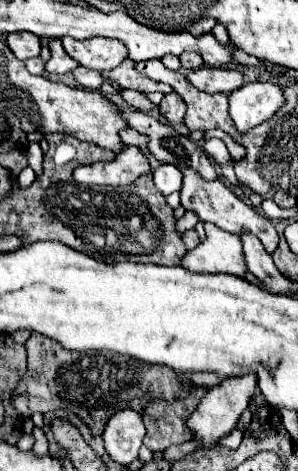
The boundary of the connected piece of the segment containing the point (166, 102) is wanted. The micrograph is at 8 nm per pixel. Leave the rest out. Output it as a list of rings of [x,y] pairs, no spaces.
[[[167,93],[159,103],[159,113],[169,123],[181,123],[185,117],[185,101],[177,93]]]

